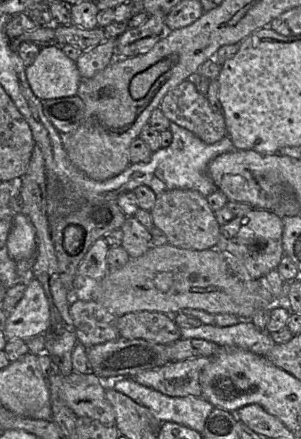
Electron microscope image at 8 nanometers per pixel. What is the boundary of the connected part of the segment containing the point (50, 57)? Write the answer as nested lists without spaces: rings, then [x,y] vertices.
[[[61,46],[42,48],[34,62],[26,67],[26,76],[34,94],[42,101],[77,95],[82,83],[76,62],[65,55]]]

